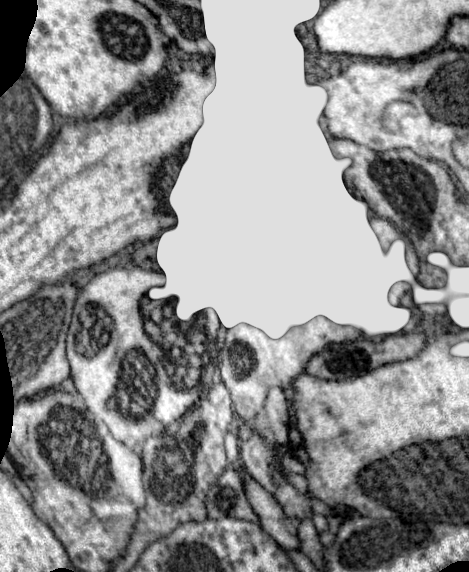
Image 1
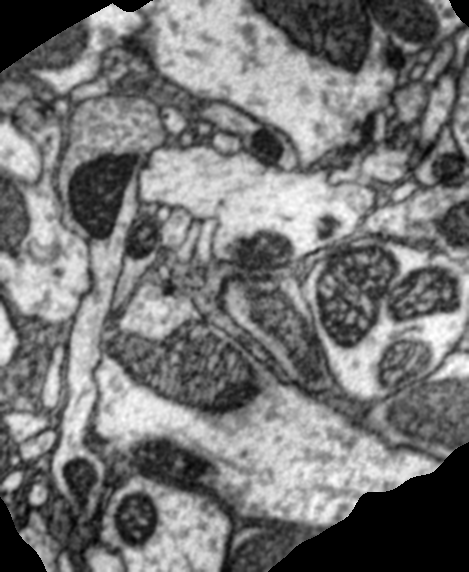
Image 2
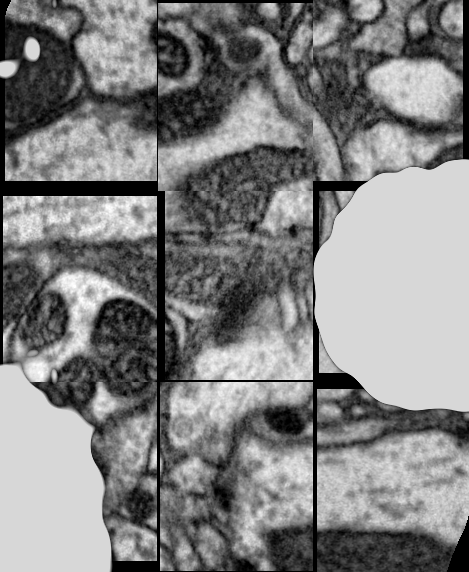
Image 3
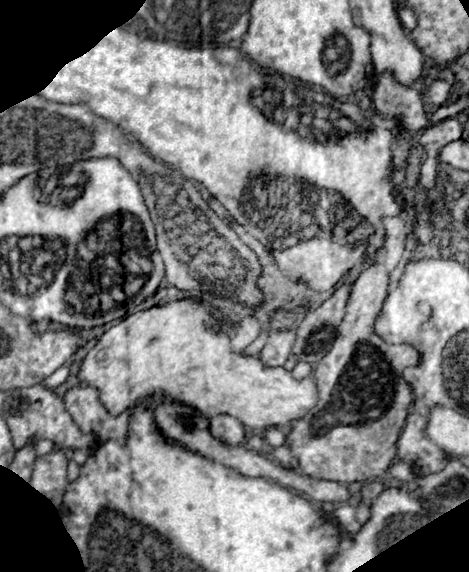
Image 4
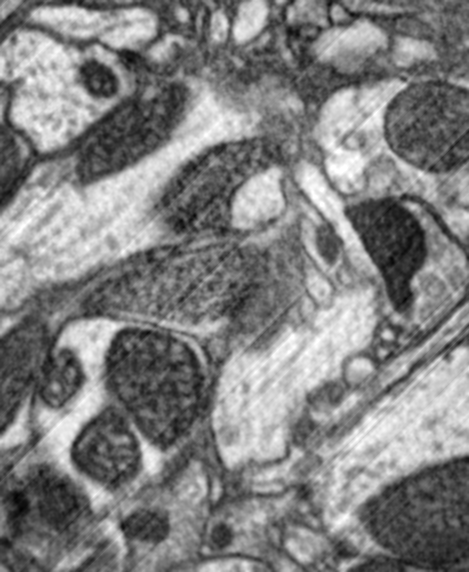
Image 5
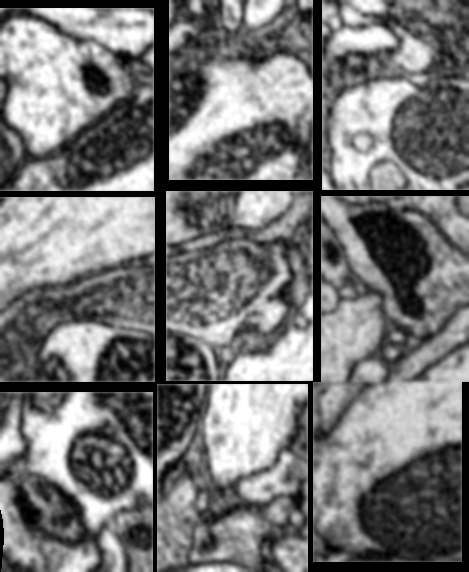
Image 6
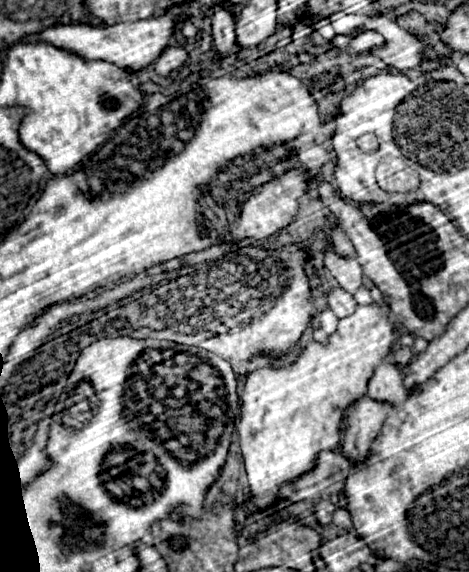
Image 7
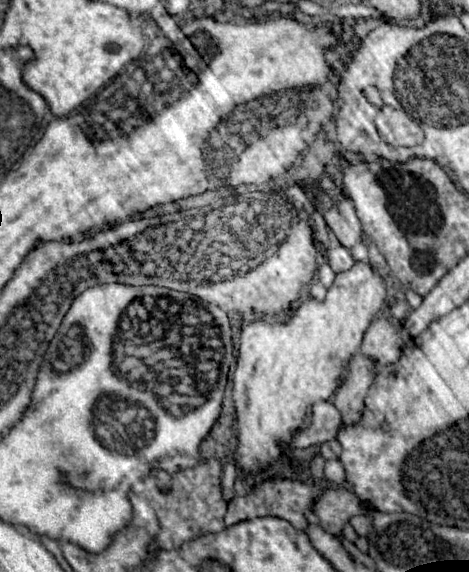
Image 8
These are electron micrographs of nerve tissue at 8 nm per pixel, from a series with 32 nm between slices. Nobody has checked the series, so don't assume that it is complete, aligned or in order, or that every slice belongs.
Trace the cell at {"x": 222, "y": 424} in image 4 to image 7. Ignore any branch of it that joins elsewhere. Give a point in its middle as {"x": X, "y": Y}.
{"x": 387, "y": 386}

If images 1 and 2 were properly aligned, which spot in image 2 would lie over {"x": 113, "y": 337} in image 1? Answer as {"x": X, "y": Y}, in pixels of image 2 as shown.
{"x": 394, "y": 340}

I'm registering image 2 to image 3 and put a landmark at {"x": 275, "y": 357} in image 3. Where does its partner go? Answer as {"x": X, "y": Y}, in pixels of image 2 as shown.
{"x": 242, "y": 201}

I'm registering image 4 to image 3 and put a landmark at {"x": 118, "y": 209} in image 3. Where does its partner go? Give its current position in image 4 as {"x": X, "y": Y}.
{"x": 194, "y": 143}

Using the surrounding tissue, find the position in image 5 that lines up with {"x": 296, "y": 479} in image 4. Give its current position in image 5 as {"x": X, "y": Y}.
{"x": 432, "y": 341}

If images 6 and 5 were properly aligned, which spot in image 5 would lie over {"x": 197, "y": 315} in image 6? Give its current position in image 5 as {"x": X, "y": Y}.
{"x": 189, "y": 314}

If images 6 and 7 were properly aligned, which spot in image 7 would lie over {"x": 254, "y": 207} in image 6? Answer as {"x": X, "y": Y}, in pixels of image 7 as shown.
{"x": 260, "y": 219}

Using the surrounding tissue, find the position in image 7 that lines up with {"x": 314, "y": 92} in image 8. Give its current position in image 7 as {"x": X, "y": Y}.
{"x": 313, "y": 141}

